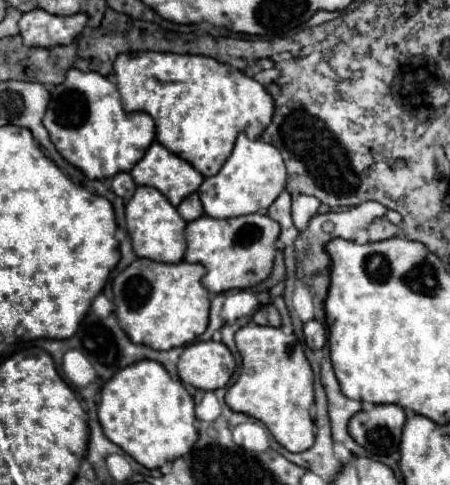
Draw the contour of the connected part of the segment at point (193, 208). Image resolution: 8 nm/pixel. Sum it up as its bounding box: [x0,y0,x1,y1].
[177,193,203,221]

